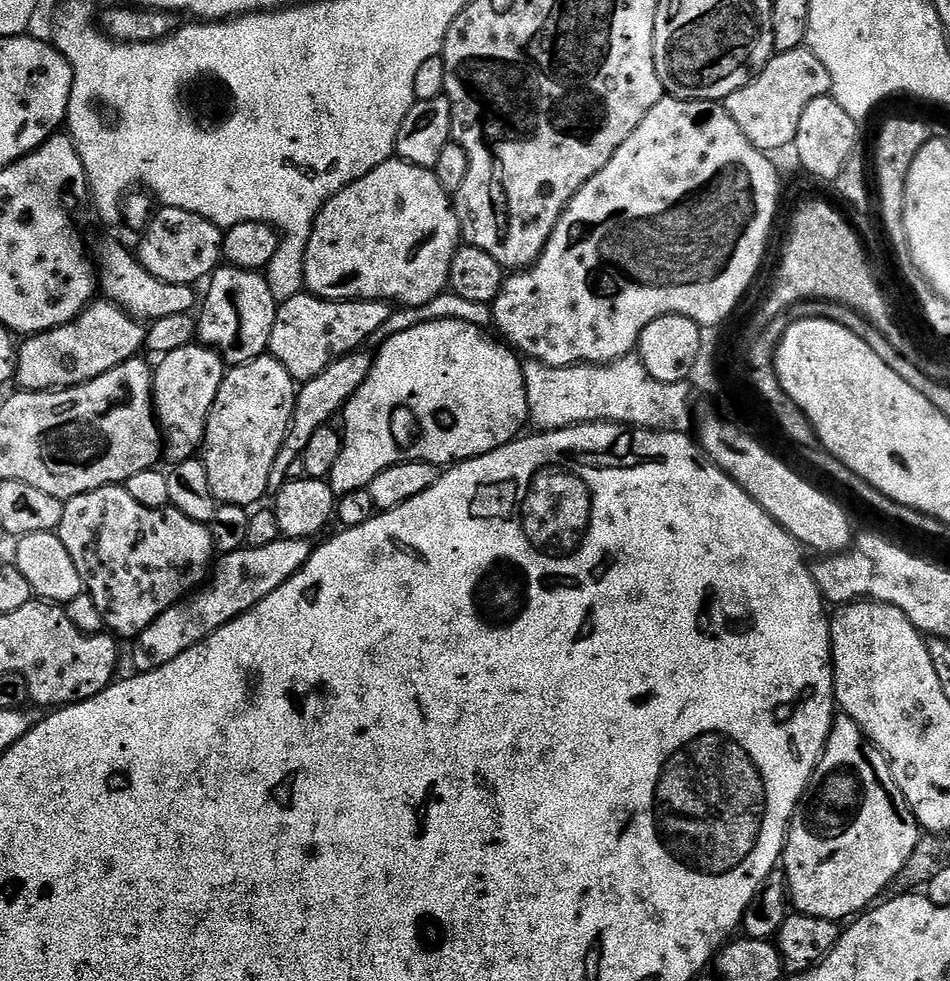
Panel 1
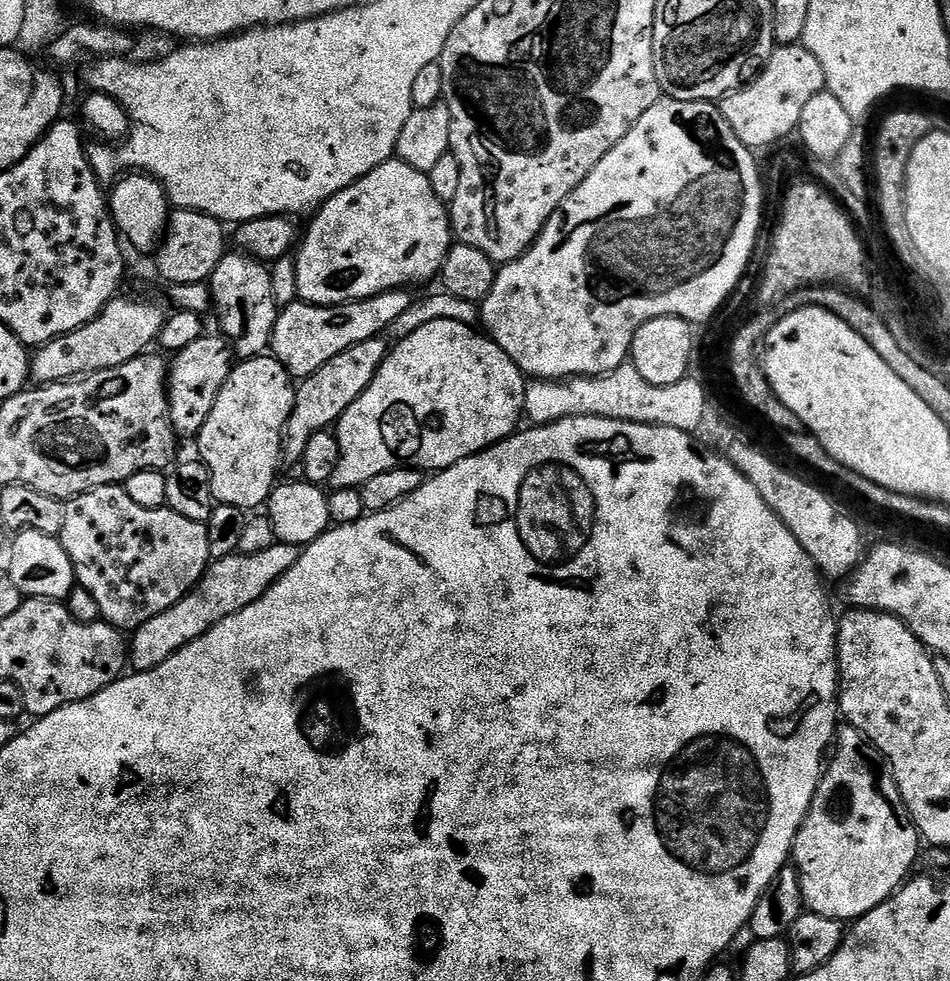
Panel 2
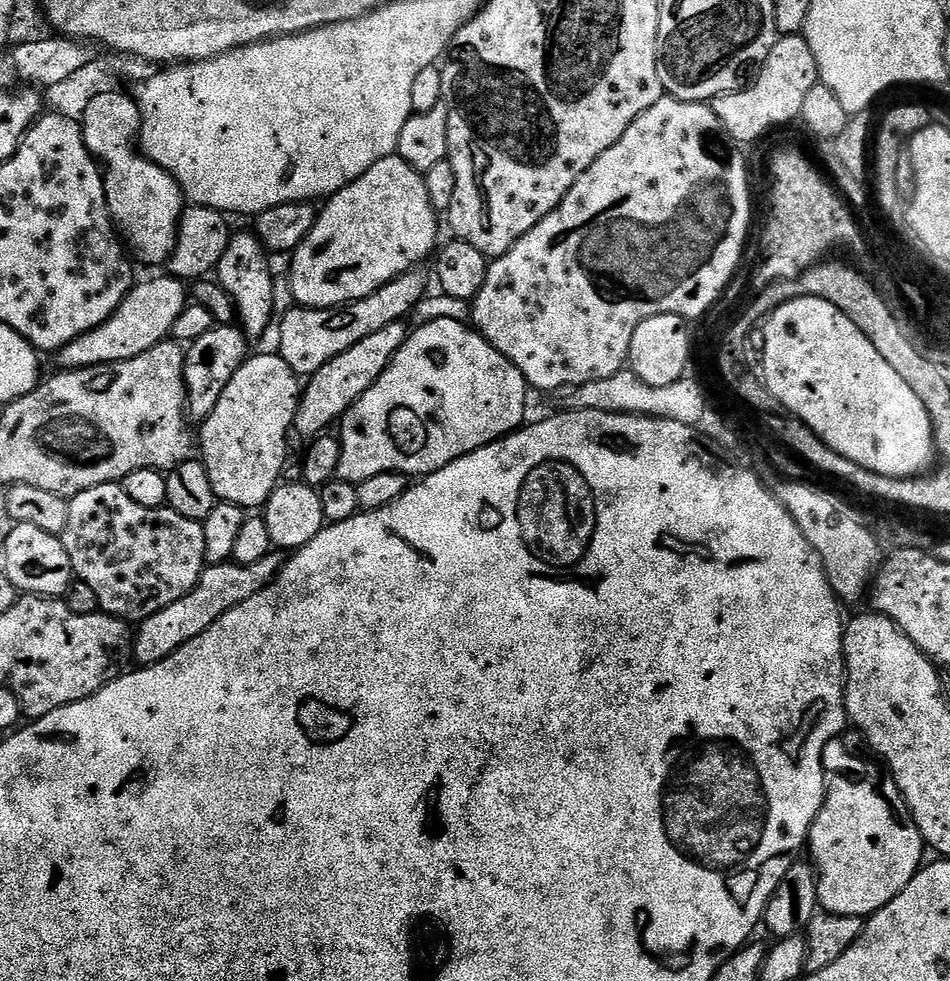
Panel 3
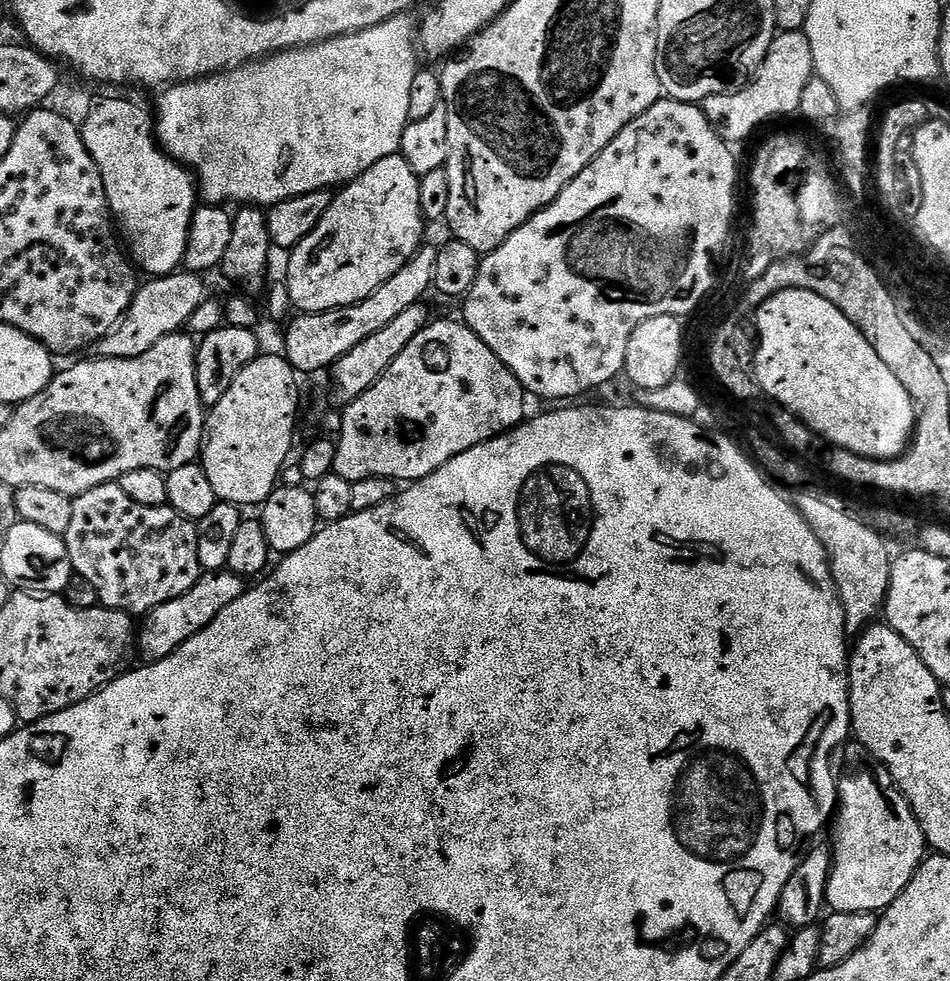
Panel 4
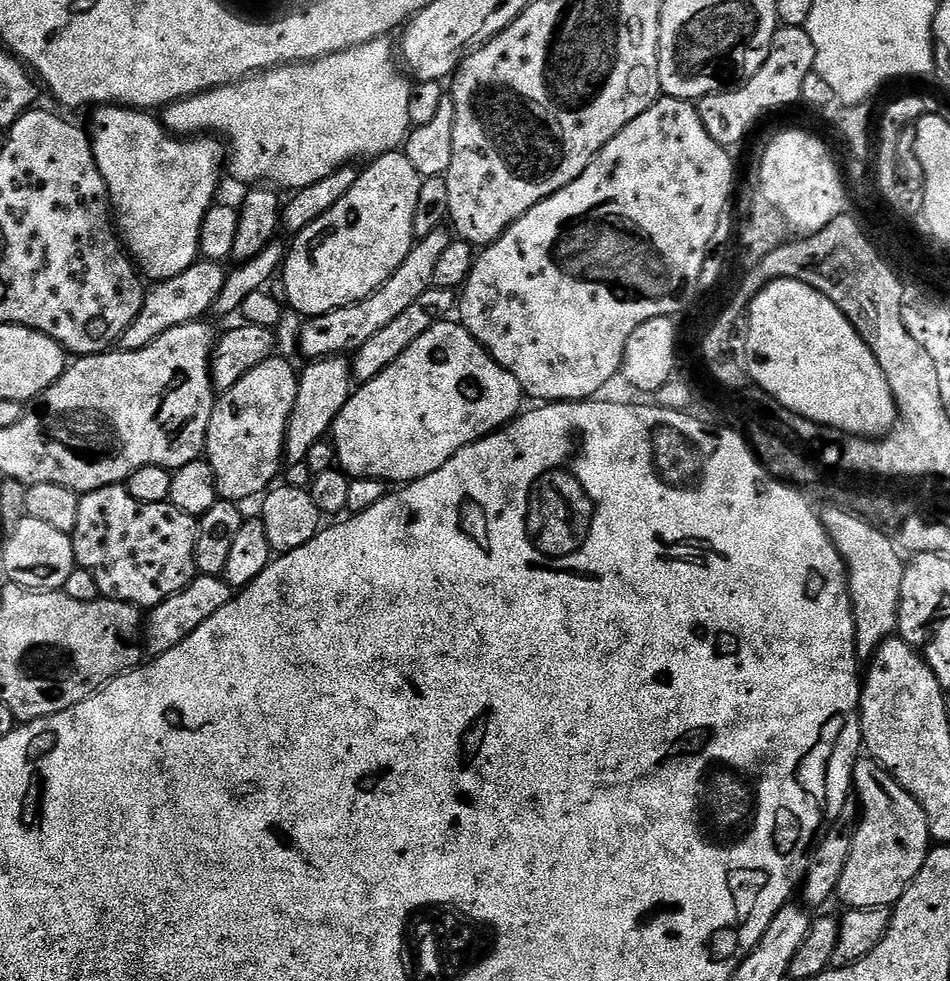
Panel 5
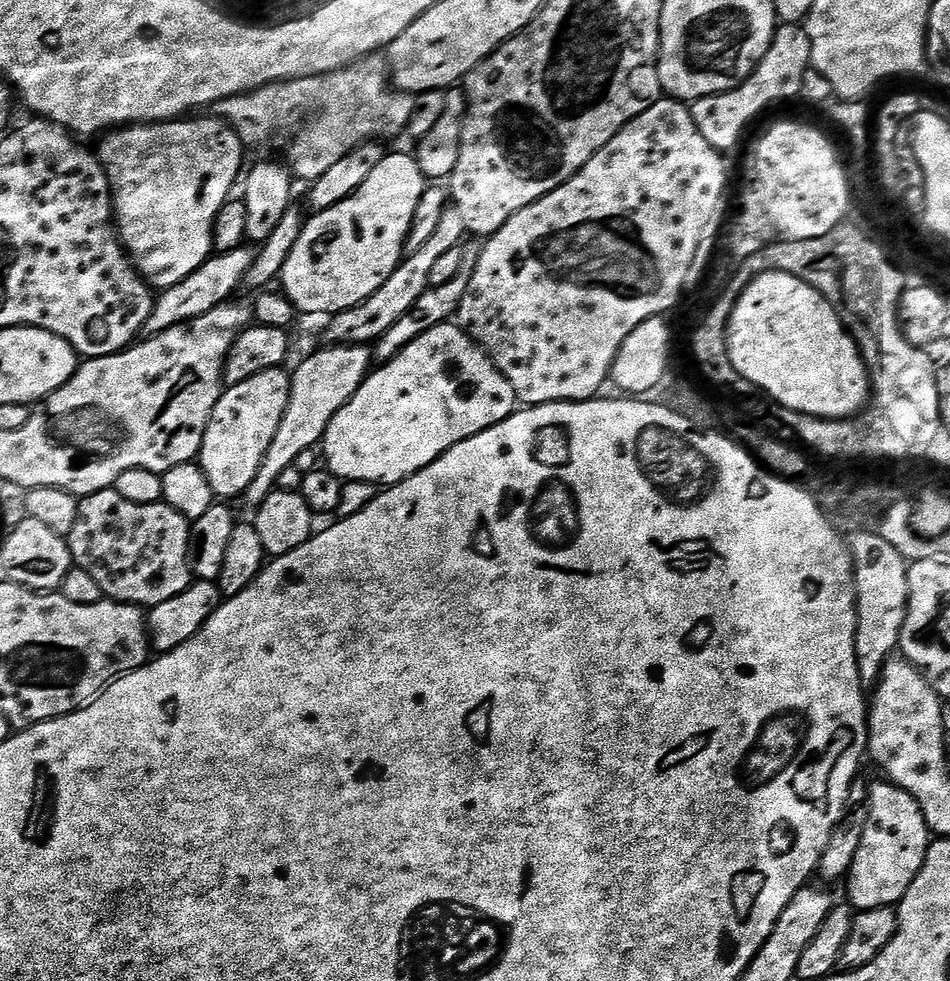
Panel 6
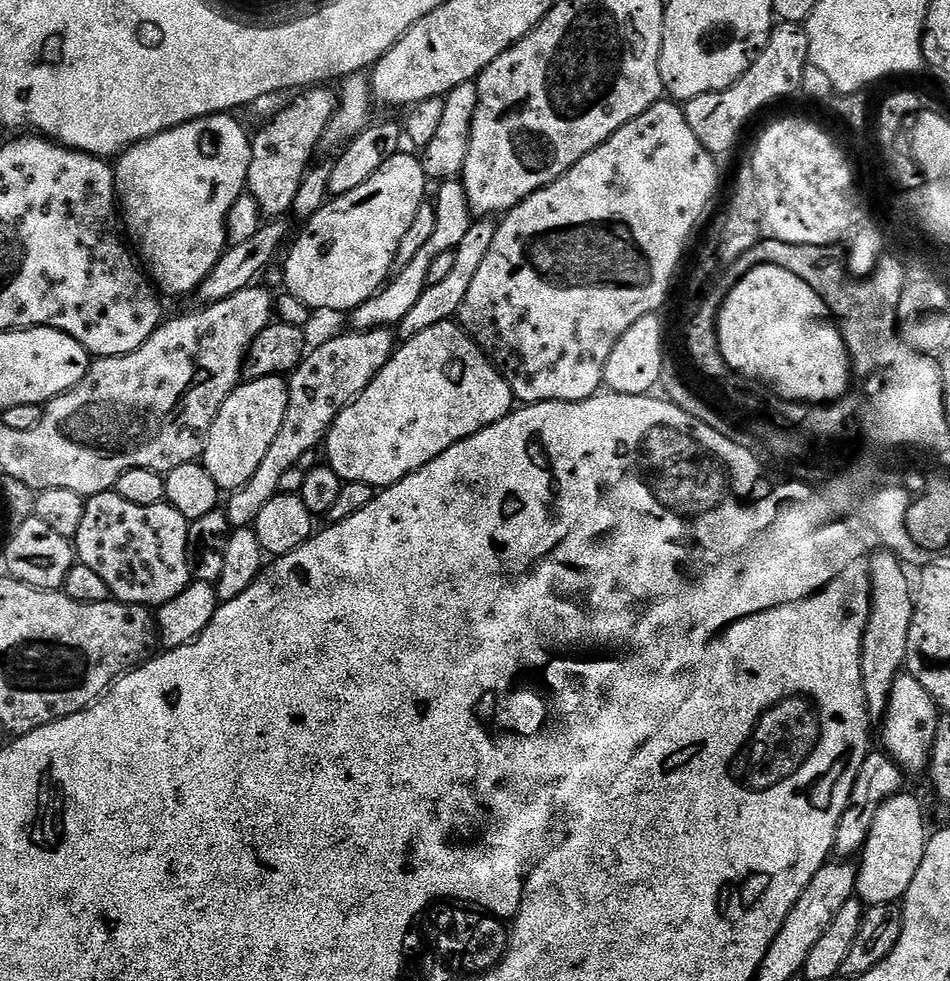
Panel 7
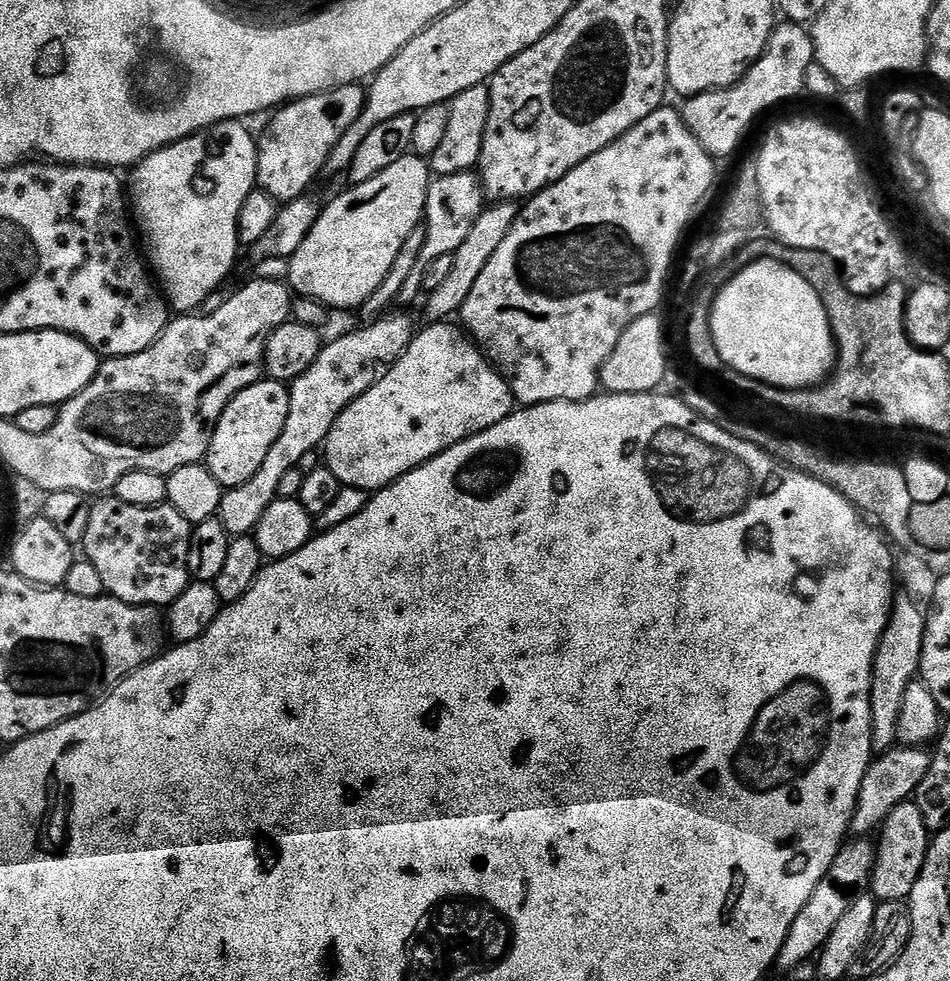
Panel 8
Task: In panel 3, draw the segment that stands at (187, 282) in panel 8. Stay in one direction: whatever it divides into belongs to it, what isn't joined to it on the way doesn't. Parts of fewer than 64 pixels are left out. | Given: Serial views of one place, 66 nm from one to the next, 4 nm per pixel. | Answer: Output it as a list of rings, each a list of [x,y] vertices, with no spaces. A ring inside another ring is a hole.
[[[126,92],[99,94],[91,99],[90,106],[79,119],[80,129],[89,154],[104,167],[106,202],[112,223],[127,251],[144,264],[167,265],[176,245],[180,216],[186,207],[184,191],[169,172],[138,151],[140,107]]]

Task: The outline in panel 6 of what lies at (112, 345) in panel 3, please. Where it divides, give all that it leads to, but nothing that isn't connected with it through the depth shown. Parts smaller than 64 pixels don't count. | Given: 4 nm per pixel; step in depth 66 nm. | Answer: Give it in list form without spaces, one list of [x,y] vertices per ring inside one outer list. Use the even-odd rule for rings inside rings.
[[[241,246],[229,252],[213,254],[209,256],[205,264],[198,266],[198,270],[194,270],[194,274],[190,274],[190,278],[178,282],[178,286],[163,289],[155,297],[150,318],[146,318],[143,335],[145,337],[157,336],[174,326],[185,324],[214,310],[220,304],[229,303],[235,297],[232,295],[236,290],[241,289],[250,266],[256,260],[257,253],[255,247]]]

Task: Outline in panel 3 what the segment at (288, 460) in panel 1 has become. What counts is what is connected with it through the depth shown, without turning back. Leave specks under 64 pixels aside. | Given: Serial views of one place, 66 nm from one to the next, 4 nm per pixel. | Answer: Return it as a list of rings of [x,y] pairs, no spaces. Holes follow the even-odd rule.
[[[403,321],[390,323],[385,329],[370,334],[362,342],[355,343],[350,350],[331,359],[326,366],[322,366],[322,369],[309,377],[303,387],[299,408],[295,414],[293,424],[295,435],[298,434],[304,442],[310,442],[316,436],[325,433],[332,422],[334,424],[339,421],[348,408],[360,400],[362,394],[385,372],[393,354],[405,344],[407,333],[408,328]]]

